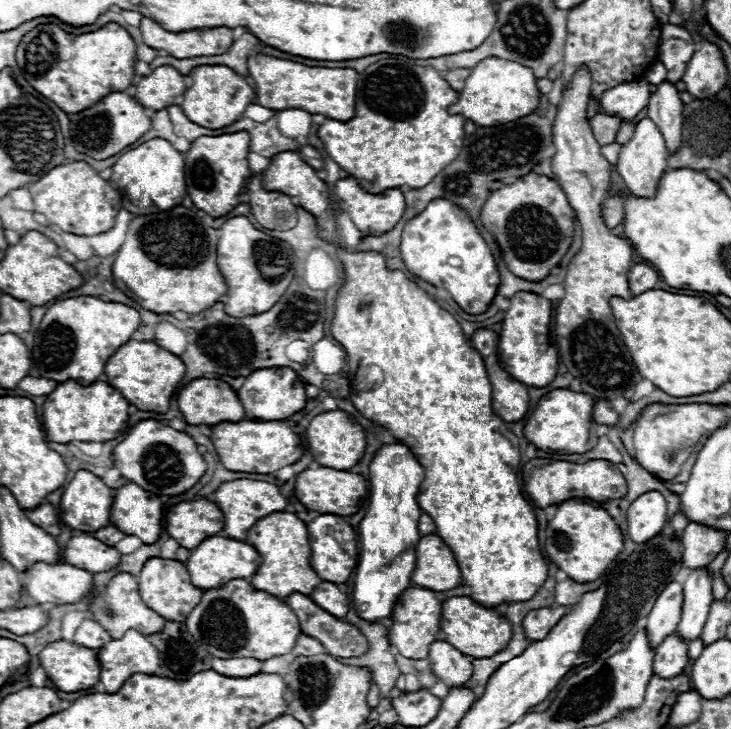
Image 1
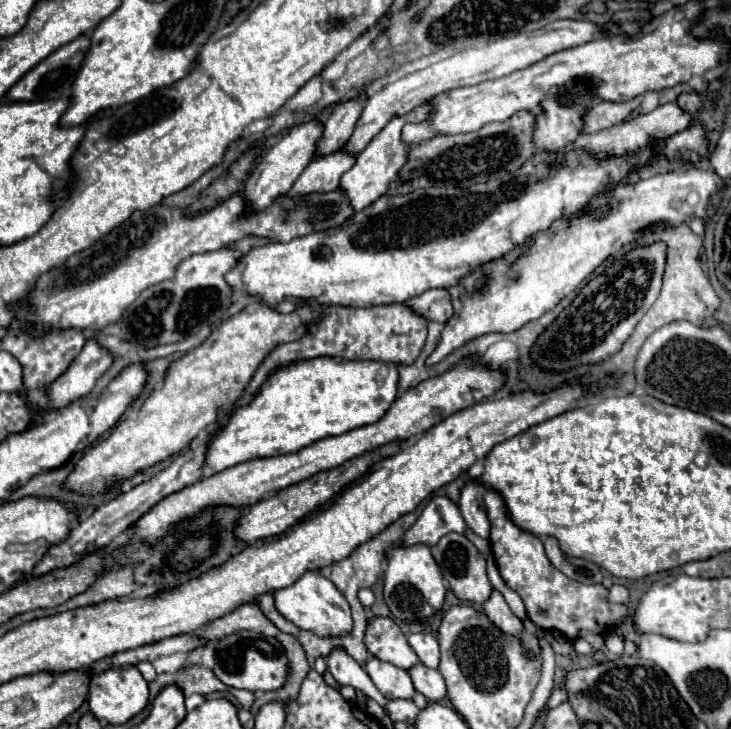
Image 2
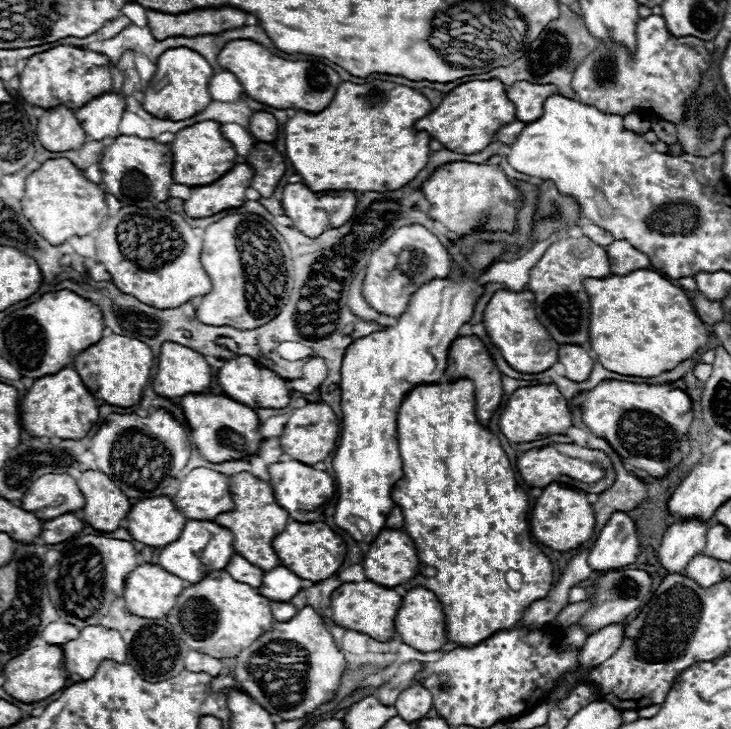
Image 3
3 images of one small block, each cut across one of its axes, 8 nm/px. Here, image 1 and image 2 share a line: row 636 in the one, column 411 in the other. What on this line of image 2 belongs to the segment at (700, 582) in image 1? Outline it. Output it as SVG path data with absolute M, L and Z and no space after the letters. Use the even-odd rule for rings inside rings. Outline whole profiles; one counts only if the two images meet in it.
M378 658L366 660L366 672L372 678L374 686L386 696L386 698L406 698L410 700L414 696L414 684L410 684L410 676L406 670L396 668L394 664L382 662Z

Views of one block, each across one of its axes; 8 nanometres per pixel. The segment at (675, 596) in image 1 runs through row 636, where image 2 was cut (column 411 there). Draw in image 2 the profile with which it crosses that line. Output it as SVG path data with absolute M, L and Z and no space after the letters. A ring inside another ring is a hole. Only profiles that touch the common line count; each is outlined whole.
M374 616L368 620L364 644L372 656L390 662L398 668L408 670L418 662L418 656L410 648L406 636L388 616Z

